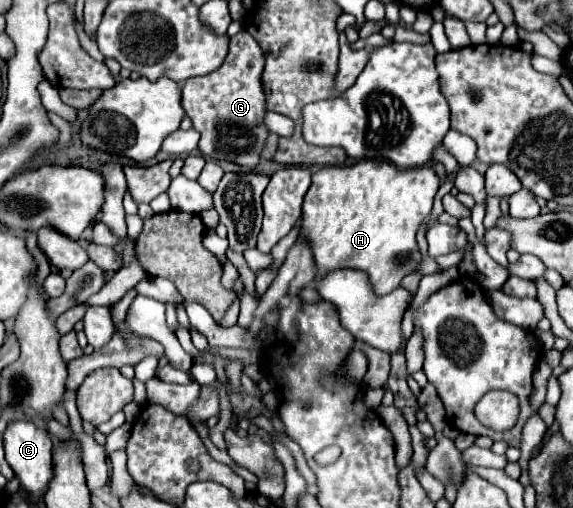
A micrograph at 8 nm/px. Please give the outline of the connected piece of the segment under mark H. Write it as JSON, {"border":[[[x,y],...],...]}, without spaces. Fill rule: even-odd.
{"border":[[[359,159],[353,165],[325,165],[313,173],[313,183],[303,201],[303,227],[301,235],[311,241],[315,265],[319,269],[317,277],[323,277],[331,269],[361,269],[369,275],[375,293],[385,295],[399,287],[399,281],[409,275],[421,261],[417,249],[417,229],[423,217],[429,217],[433,207],[433,197],[441,181],[437,173],[429,167],[399,169],[387,159]]]}

